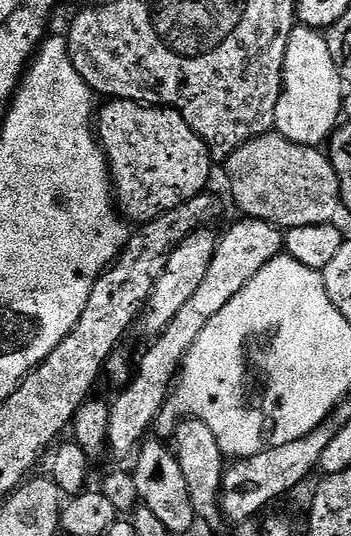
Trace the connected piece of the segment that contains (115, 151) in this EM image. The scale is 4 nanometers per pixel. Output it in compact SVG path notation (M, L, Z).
M115 100L97 109L96 135L110 165L116 208L127 221L141 226L203 195L210 180L208 146L173 108Z

